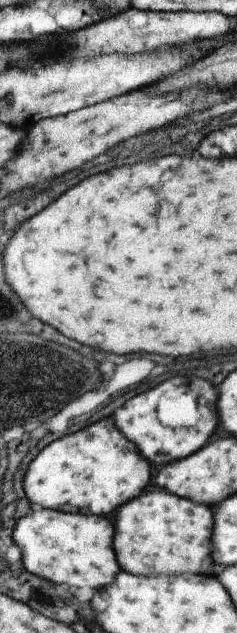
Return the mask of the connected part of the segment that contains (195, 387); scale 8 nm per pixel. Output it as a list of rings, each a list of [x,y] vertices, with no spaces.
[[[174,376],[174,378],[168,378],[166,382],[162,381],[154,385],[150,390],[140,392],[134,398],[130,398],[116,410],[111,419],[114,420],[120,432],[137,446],[138,452],[149,460],[150,464],[164,466],[168,462],[182,460],[194,454],[206,445],[210,436],[216,432],[216,428],[218,428],[218,414],[216,414],[218,394],[219,388],[208,380],[202,380],[196,376]]]

